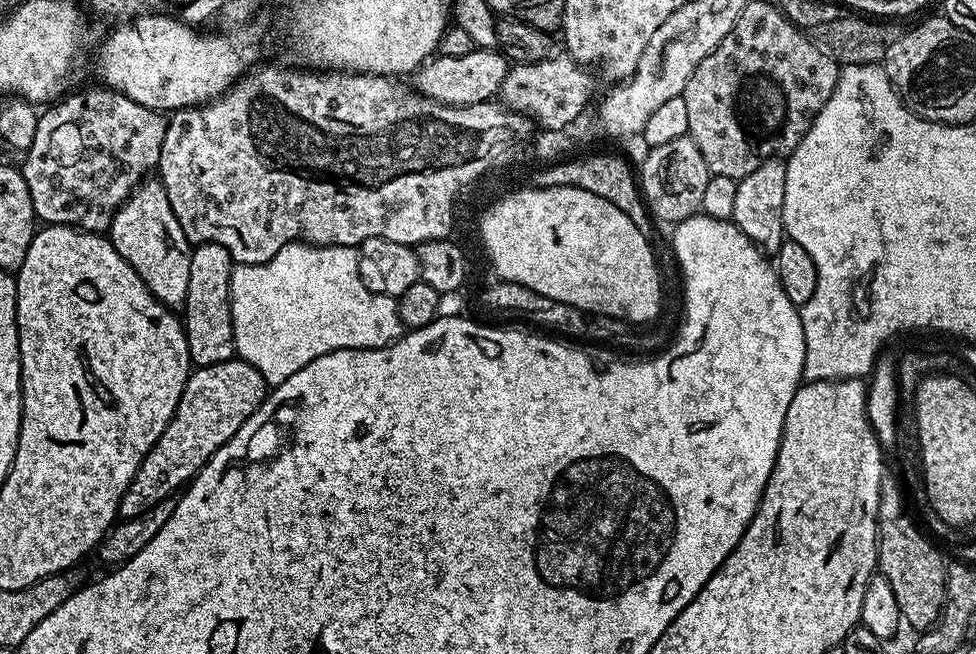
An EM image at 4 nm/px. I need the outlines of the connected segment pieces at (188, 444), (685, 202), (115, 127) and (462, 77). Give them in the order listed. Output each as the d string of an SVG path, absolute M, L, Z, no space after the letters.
M233 358L226 362L218 362L214 366L196 368L191 373L182 390L182 398L178 402L172 421L166 426L160 441L150 450L148 458L139 466L138 473L132 479L128 492L120 503L119 515L123 519L134 518L146 513L150 507L171 497L177 490L183 489L192 477L208 463L208 459L227 442L262 406L262 402L270 391L270 385L264 375L250 362Z
M686 135L674 138L674 142L648 148L646 154L648 157L641 162L640 168L638 164L638 183L649 213L657 221L669 220L669 225L672 226L697 215L702 206L702 193L706 191L710 173L706 166L706 158L702 158L702 150L698 150L692 137Z
M107 86L99 87L92 88L89 92L80 92L77 96L72 96L73 94L65 95L59 103L49 107L47 109L49 112L40 116L38 130L34 130L34 142L26 150L25 156L28 157L25 158L24 164L22 163L22 171L26 178L26 186L30 190L30 196L34 202L37 221L43 222L45 225L64 224L68 228L78 228L81 232L107 233L112 227L112 220L116 217L116 211L132 198L132 193L145 180L149 179L157 171L160 155L162 154L162 144L168 130L168 120L161 113L155 112L153 108L142 106L120 92L114 92Z
M477 48L475 52L461 56L440 54L416 69L414 88L421 96L439 104L483 104L499 93L509 67L509 61L499 51L486 48Z

